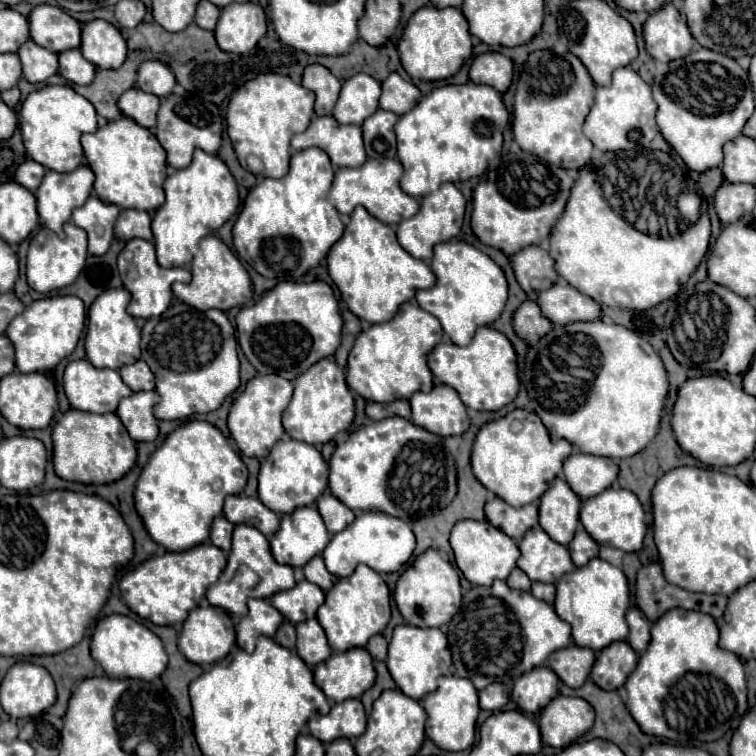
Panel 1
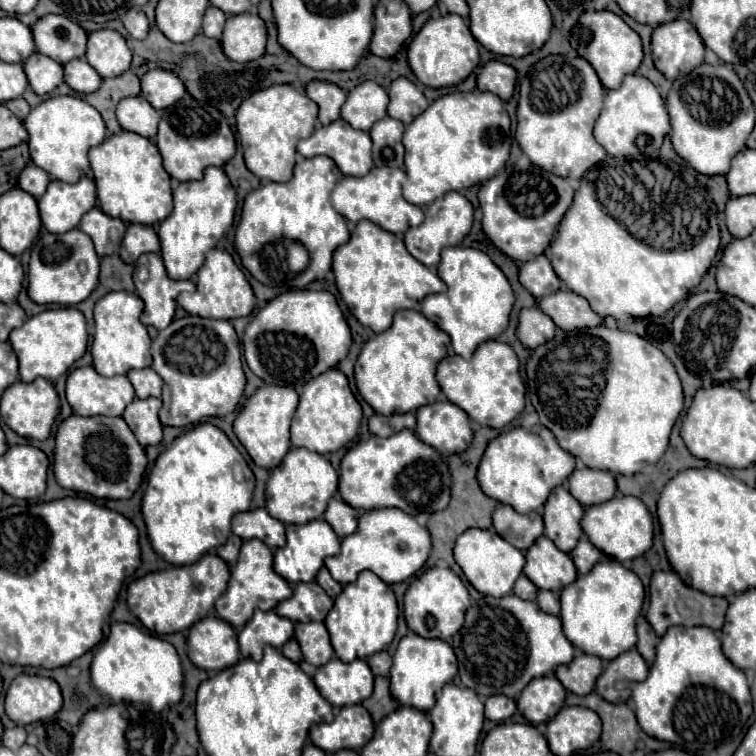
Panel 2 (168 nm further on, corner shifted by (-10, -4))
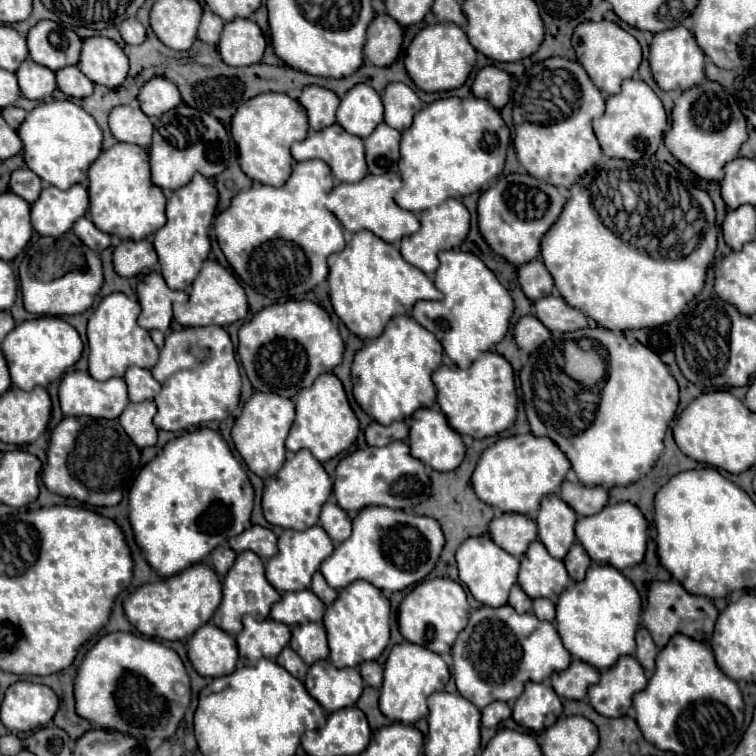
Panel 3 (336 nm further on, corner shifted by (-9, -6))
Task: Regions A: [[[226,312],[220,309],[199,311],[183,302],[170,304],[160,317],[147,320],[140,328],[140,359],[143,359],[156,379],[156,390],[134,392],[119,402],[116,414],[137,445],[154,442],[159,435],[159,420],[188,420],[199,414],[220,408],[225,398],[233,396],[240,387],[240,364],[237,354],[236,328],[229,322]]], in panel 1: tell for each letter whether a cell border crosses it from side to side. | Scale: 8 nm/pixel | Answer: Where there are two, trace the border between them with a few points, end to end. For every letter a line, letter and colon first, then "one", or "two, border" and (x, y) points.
A: two, border (156, 390), (159, 399), (154, 405), (152, 412), (158, 420)

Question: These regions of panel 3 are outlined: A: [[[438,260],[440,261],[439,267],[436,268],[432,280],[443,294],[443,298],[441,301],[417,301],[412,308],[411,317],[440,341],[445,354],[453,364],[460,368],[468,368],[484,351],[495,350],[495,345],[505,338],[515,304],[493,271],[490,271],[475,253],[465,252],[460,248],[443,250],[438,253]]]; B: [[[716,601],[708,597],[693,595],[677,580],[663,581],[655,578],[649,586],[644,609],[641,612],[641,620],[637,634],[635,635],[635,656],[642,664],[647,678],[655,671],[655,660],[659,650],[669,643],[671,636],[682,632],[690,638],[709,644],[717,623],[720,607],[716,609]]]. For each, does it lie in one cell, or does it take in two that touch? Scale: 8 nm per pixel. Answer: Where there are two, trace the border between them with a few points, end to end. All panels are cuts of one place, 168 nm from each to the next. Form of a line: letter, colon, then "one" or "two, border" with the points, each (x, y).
A: one
B: two, border (640, 625), (649, 632), (653, 642), (659, 649)

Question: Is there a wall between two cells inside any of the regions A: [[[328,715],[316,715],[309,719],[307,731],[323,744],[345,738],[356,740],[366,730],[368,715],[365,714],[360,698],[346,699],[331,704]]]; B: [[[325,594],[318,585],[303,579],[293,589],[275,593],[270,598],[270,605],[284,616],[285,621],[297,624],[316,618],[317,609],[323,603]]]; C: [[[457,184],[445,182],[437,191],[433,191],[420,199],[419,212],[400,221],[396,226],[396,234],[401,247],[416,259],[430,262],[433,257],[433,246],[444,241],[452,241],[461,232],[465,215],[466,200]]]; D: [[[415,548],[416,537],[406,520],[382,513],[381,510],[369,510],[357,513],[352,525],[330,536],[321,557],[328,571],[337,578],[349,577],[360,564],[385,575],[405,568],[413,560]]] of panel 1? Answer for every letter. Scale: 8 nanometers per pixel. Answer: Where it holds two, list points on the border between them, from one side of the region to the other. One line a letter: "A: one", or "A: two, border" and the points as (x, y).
A: one
B: one
C: one
D: one

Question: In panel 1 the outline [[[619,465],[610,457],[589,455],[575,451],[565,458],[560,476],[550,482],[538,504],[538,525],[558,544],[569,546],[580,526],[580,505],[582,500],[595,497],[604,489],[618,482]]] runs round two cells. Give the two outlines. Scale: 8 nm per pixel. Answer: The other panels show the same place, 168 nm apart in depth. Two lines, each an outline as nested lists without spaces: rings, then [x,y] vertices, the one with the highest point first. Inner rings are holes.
[[[575,451],[565,458],[561,475],[581,500],[595,497],[618,482],[619,465],[610,457]]]
[[[563,475],[550,482],[538,504],[538,525],[558,544],[569,546],[580,526],[582,500]]]

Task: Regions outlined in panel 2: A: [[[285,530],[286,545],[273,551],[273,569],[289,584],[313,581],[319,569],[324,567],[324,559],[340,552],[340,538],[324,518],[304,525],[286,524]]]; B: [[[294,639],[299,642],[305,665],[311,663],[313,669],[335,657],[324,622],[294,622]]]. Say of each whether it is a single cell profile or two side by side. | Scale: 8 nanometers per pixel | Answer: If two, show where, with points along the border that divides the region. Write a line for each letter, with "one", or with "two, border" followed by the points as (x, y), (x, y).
A: one
B: one

